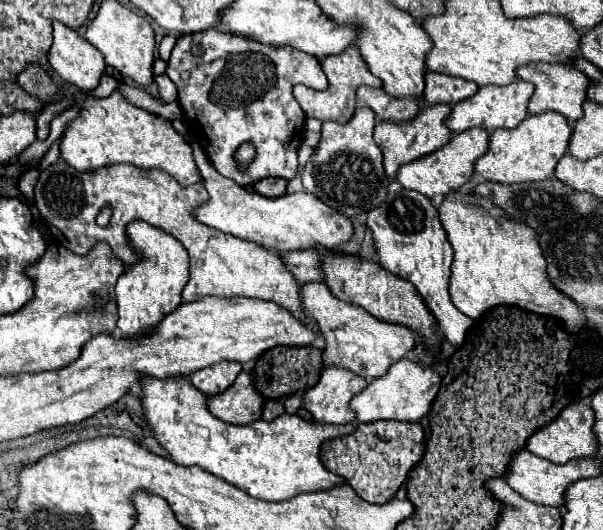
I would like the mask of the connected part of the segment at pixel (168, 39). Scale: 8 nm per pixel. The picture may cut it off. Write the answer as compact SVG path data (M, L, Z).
M164 36L160 46L158 46L158 52L160 52L160 58L166 62L170 58L170 52L174 48L174 42L176 42L176 36Z

